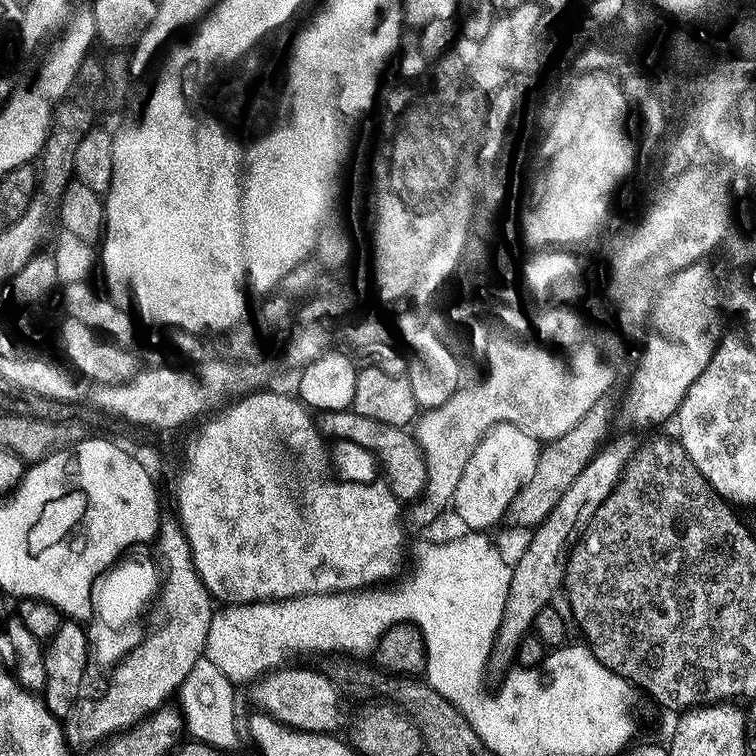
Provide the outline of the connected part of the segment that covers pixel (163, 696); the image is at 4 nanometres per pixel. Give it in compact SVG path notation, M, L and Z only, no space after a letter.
M169 518L166 521L163 519L159 523L152 547L154 547L152 556L159 575L159 587L153 604L148 610L150 630L144 640L135 649L133 647L113 669L114 674L108 684L106 694L101 696L93 710L74 708L65 719L63 725L65 743L71 749L86 748L90 745L93 747L109 736L125 731L148 717L151 712L165 705L177 693L184 678L194 666L194 662L203 657L208 628L216 606L193 566L188 539L185 538L184 532L175 519Z

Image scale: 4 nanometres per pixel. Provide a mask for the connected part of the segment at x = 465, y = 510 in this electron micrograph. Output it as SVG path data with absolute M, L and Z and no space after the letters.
M496 424L481 436L458 478L456 516L468 530L488 530L505 515L507 506L536 468L541 445L513 424Z

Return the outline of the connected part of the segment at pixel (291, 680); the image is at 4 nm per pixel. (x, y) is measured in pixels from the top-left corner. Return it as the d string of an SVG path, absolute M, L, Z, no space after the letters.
M283 666L279 669L269 671L255 679L251 683L250 698L259 711L274 717L276 721L282 722L289 728L296 728L299 732L323 732L325 734L336 734L340 727L347 725L350 720L348 716L348 704L345 693L340 685L331 677L323 676L320 672L315 672L312 668L292 668L293 666Z

